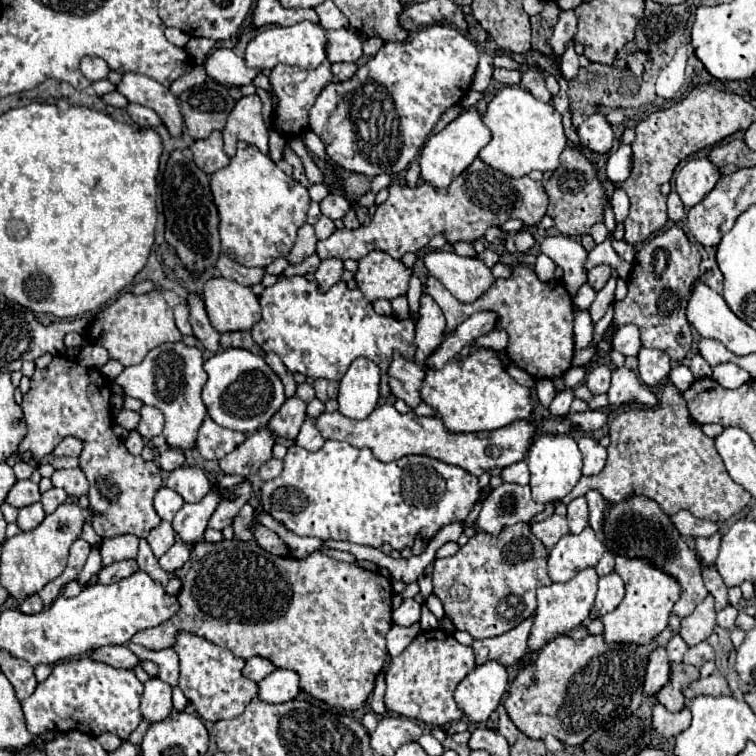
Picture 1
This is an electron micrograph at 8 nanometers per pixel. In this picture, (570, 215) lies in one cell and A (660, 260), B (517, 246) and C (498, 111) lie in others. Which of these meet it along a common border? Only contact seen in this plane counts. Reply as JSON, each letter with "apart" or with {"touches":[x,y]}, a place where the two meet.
{"A":"apart","B":"apart","C":{"touches":[559,158]}}

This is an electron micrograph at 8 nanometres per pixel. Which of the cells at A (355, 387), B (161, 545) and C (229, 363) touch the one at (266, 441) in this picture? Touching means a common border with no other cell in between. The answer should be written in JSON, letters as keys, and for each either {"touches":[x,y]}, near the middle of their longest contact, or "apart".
{"A":"apart","B":"apart","C":{"touches":[257,429]}}

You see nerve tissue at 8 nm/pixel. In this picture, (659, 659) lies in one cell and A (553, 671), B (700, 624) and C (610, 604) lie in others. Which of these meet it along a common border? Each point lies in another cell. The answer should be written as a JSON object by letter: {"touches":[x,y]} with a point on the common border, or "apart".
{"A":{"touches":[646,667]},"B":"apart","C":"apart"}

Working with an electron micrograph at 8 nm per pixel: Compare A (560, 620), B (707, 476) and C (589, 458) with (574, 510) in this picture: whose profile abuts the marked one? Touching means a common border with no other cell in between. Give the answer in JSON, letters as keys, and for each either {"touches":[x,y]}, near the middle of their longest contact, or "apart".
{"A":"apart","B":{"touches":[574,498]},"C":"apart"}

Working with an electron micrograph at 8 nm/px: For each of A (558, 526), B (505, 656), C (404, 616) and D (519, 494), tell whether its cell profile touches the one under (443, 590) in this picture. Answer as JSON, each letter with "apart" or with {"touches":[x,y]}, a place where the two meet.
{"A":{"touches":[538,538]},"B":{"touches":[505,631]},"C":"apart","D":{"touches":[502,528]}}

